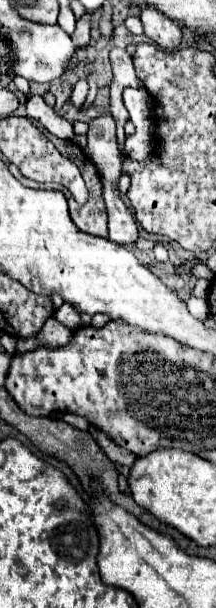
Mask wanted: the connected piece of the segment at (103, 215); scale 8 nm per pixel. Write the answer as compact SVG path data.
M71 141L71 161L77 163L77 167L81 169L81 173L87 177L87 187L89 187L89 201L85 205L79 205L73 201L71 193L61 187L61 185L55 185L55 183L45 183L45 185L39 185L35 181L29 181L25 179L23 175L19 177L19 181L27 187L45 187L45 189L57 189L61 191L67 201L69 201L69 213L71 213L71 219L73 223L89 233L89 235L97 235L97 237L107 237L107 211L105 211L105 201L101 199L101 179L99 179L99 173L97 173L97 167L83 155L81 147L75 145Z

